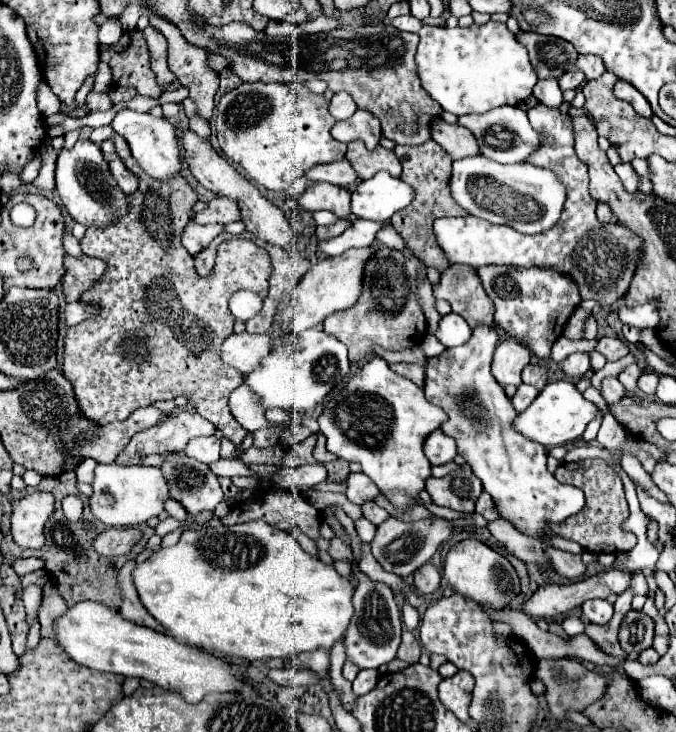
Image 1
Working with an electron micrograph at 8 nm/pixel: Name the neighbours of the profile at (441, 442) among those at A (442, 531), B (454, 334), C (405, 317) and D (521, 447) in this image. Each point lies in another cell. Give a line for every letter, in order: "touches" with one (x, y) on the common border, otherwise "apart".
A: apart
B: apart
C: apart
D: touches (451, 437)

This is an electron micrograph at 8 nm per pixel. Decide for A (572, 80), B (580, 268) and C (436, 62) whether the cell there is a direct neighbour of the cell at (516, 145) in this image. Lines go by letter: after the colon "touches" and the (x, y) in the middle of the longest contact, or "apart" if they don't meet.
A: apart
B: touches (538, 130)
C: touches (489, 110)

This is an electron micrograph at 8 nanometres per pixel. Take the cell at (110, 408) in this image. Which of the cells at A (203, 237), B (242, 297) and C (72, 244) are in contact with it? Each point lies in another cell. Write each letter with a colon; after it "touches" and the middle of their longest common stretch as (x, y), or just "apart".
A: touches (182, 243)
B: touches (238, 291)
C: touches (80, 248)

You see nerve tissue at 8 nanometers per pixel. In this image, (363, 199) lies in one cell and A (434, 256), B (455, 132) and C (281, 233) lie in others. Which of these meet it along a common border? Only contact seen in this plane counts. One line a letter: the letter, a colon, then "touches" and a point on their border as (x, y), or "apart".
A: touches (409, 202)
B: apart
C: apart

